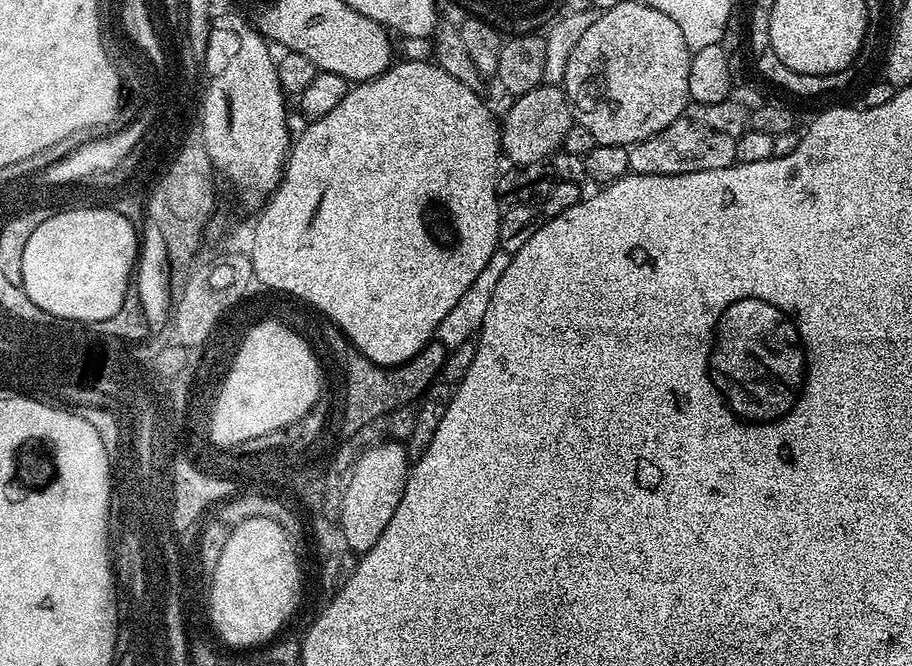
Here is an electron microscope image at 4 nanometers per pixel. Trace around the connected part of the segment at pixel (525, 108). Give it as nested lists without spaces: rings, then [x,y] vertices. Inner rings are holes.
[[[543,84],[526,94],[515,97],[504,120],[501,119],[501,151],[513,165],[523,168],[532,168],[534,164],[547,161],[562,145],[566,132],[574,123],[572,108],[568,104],[568,96],[559,85]]]

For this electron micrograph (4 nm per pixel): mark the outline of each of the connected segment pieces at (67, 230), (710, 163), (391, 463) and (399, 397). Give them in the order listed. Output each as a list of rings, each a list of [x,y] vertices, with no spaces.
[[[104,208],[74,209],[42,222],[22,254],[22,287],[30,302],[63,320],[106,320],[118,315],[136,227],[127,215]]]
[[[687,118],[675,120],[666,130],[658,130],[650,138],[628,148],[628,166],[638,174],[690,174],[698,170],[722,170],[736,164],[736,137],[710,130]]]
[[[393,439],[388,443],[388,448],[372,448],[368,451],[368,456],[363,456],[358,466],[354,466],[352,481],[346,486],[346,498],[338,505],[338,532],[344,535],[343,547],[353,554],[363,554],[369,552],[382,538],[382,530],[390,526],[390,518],[394,518],[394,510],[398,510],[398,502],[402,502],[402,490],[408,481],[408,470],[410,467],[410,457],[407,447],[403,443]]]
[[[433,339],[417,356],[410,358],[405,364],[382,366],[368,358],[361,360],[348,345],[340,344],[340,340],[332,340],[332,344],[336,344],[336,352],[343,356],[349,374],[348,428],[360,428],[365,420],[372,419],[377,412],[383,412],[386,408],[395,413],[403,404],[408,404],[411,400],[412,403],[419,401],[424,391],[437,383],[439,376],[436,375],[444,368],[444,359],[450,356],[449,349],[445,348],[444,343]]]

